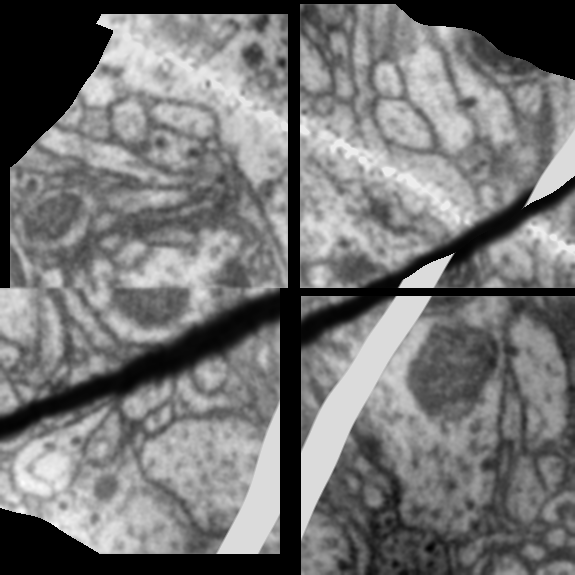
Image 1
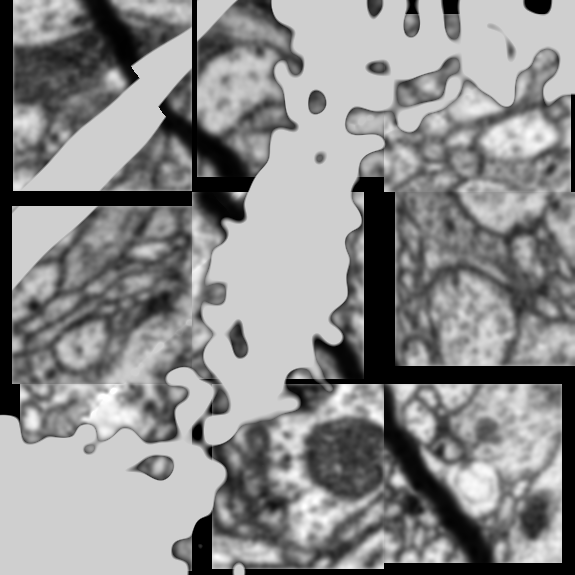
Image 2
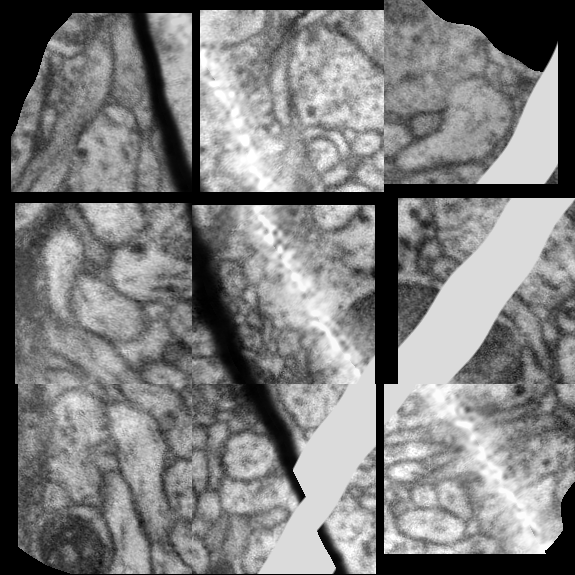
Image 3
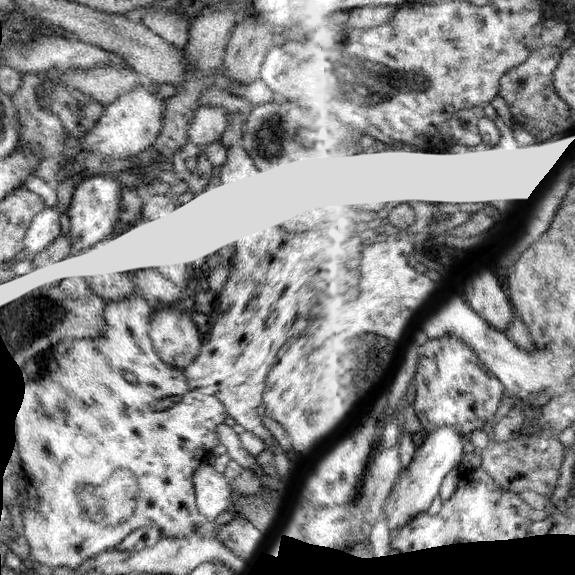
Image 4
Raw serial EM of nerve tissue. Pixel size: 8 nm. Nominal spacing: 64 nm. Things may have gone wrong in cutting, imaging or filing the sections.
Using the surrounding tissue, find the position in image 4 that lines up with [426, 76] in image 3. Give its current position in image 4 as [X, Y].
[556, 303]

